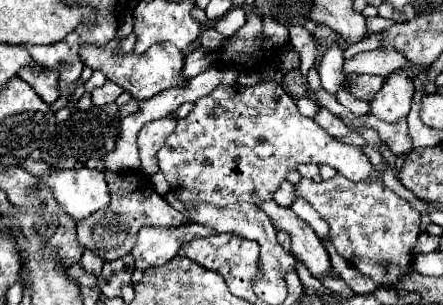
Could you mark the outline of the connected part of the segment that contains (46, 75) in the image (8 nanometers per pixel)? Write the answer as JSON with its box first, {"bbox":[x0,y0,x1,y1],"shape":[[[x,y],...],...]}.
{"bbox":[19,67,59,103],"shape":[[[23,67],[23,71],[19,73],[19,77],[27,79],[27,83],[31,83],[31,87],[35,87],[35,91],[39,91],[39,97],[45,103],[53,103],[55,99],[59,99],[57,93],[57,73],[51,69],[43,69],[43,71],[31,71],[31,67]]]}

